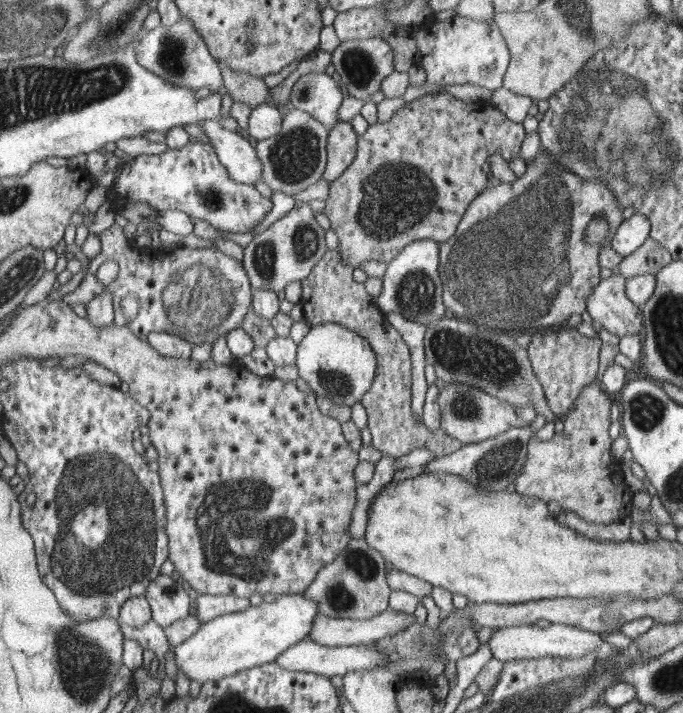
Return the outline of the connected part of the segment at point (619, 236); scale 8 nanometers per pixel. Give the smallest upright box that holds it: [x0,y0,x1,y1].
[608,215,652,257]

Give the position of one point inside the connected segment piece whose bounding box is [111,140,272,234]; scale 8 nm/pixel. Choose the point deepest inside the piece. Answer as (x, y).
(193, 180)

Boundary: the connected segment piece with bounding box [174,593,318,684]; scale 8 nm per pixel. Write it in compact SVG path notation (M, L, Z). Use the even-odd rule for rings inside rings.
M290 593L277 595L274 602L262 601L260 605L250 606L248 609L226 615L217 616L216 619L201 624L200 630L192 635L184 643L174 647L177 668L184 673L190 681L197 684L220 680L228 675L234 675L240 671L261 666L276 661L290 646L306 639L313 623L316 622L318 603L305 597L302 593Z

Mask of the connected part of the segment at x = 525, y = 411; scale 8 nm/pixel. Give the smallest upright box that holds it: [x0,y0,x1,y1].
[437,382,538,445]

